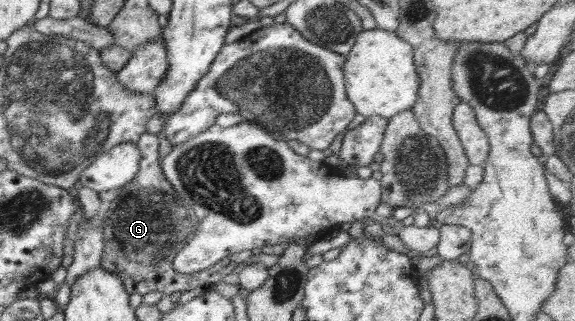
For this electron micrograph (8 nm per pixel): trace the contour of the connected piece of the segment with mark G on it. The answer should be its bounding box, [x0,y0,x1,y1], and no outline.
[101,132,238,296]

